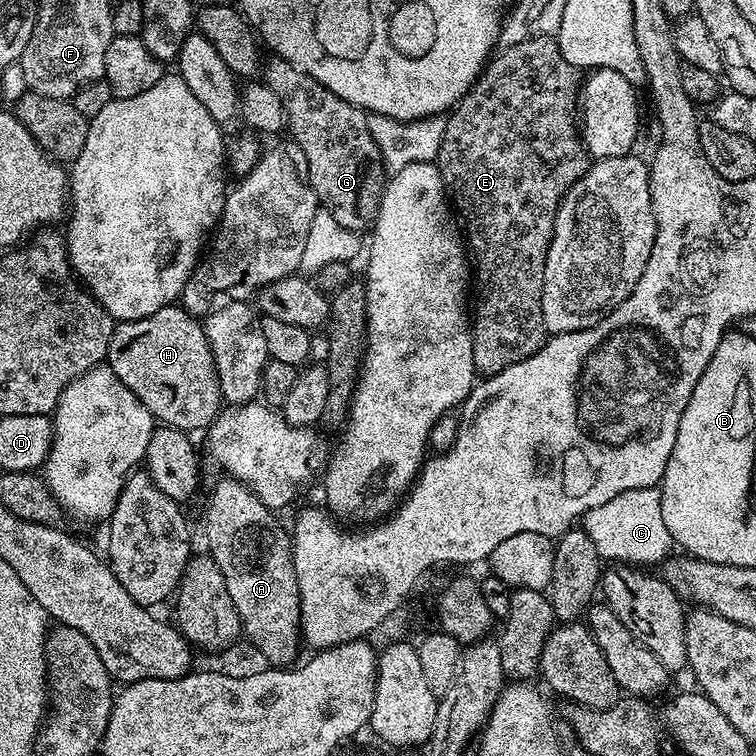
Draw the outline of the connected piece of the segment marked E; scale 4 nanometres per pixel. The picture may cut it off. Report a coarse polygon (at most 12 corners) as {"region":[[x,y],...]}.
{"region":[[493,55],[435,166],[474,265],[474,366],[544,344],[554,218],[587,174],[581,69]]}

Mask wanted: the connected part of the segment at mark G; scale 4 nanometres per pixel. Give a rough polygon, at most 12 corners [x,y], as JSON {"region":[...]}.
{"region":[[279,58],[262,80],[338,226],[376,222],[369,113]]}

